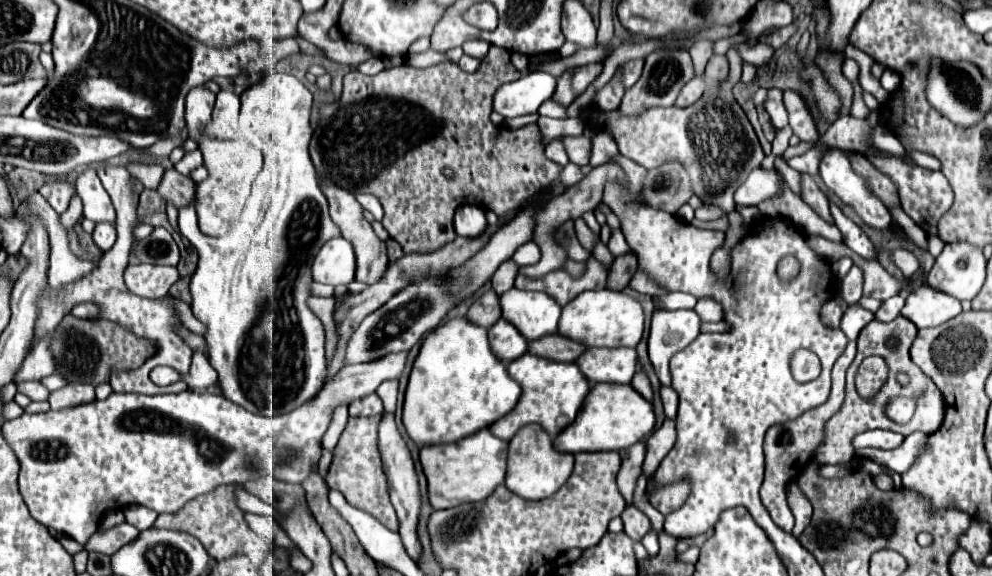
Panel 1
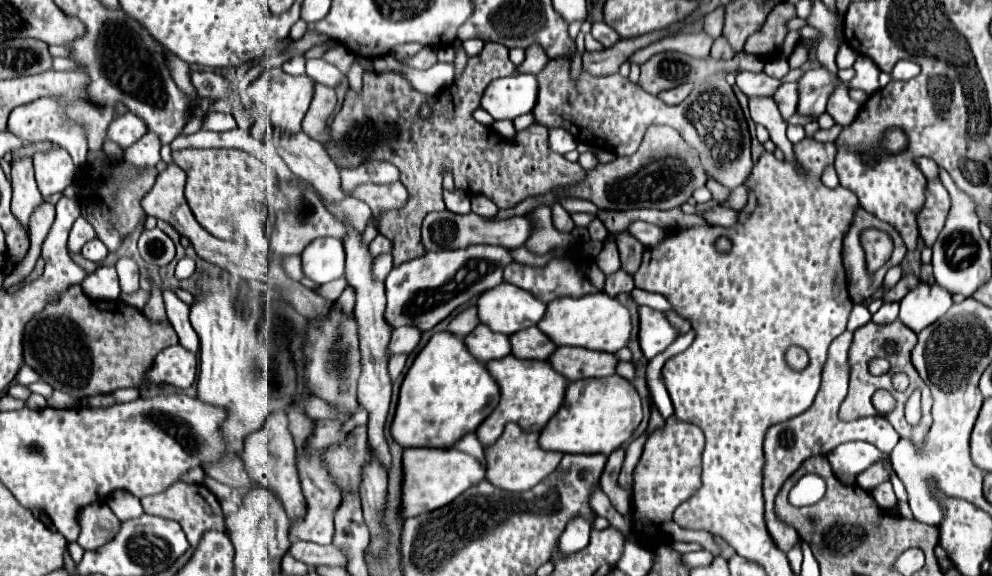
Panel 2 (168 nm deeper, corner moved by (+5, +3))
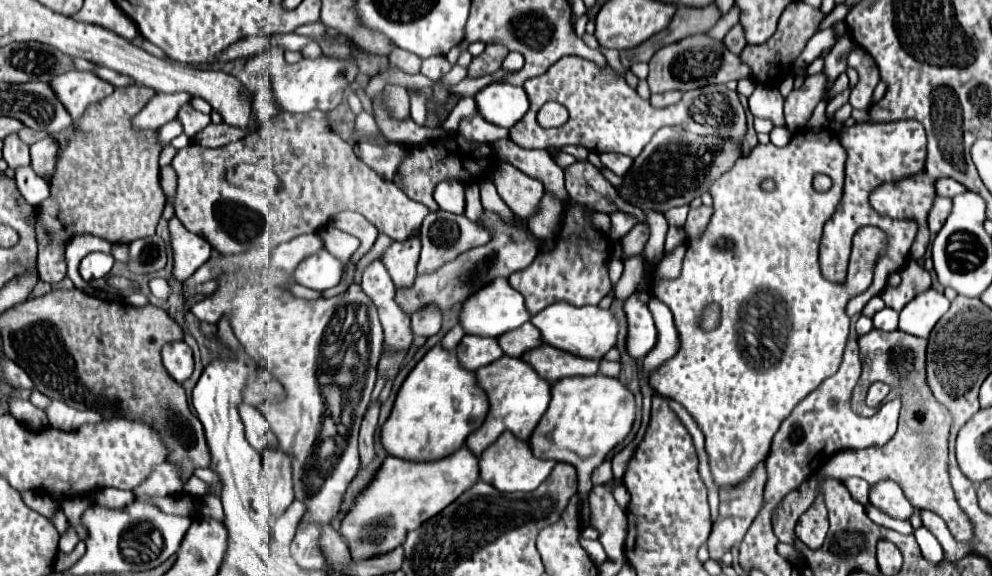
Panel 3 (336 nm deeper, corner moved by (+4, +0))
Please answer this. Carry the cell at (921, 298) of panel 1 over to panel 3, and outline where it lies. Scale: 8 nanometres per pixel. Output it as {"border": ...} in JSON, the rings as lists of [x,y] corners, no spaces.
{"border":[[[927,289],[901,309],[899,329],[915,337],[929,337],[931,329],[947,313],[947,309],[949,299],[935,289]]]}

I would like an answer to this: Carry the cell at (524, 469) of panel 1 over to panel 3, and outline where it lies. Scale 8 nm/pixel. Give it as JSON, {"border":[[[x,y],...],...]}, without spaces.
{"border":[[[505,431],[491,447],[487,447],[487,451],[483,451],[483,455],[479,457],[479,467],[481,467],[481,479],[491,483],[495,489],[503,491],[503,493],[515,493],[515,491],[535,491],[551,473],[553,469],[553,461],[545,461],[545,459],[537,459],[529,445],[525,441],[515,439],[515,435],[511,435],[509,431]]]}

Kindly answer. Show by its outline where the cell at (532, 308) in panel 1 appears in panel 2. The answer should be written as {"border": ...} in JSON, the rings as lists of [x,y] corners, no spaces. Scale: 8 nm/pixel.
{"border":[[[502,282],[498,288],[486,290],[478,298],[478,316],[482,324],[490,324],[494,332],[514,334],[524,328],[536,326],[546,314],[546,304],[532,292]]]}

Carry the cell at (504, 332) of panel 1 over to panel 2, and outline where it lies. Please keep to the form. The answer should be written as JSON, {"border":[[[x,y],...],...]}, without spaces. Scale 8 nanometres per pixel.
{"border":[[[478,324],[478,328],[474,328],[474,332],[464,338],[464,342],[470,348],[470,354],[476,360],[484,360],[484,364],[496,358],[504,358],[512,352],[510,338],[500,332],[492,332],[486,324]]]}

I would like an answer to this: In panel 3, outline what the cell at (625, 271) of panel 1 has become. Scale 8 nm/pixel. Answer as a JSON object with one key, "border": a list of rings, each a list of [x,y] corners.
{"border":[[[637,223],[637,225],[621,239],[625,257],[639,255],[639,253],[643,251],[647,239],[649,239],[649,225],[647,225],[647,223]]]}

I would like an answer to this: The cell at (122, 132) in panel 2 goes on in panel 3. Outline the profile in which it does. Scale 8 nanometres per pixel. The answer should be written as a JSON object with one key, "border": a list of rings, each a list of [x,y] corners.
{"border":[[[155,93],[153,99],[143,107],[143,111],[133,119],[133,127],[137,129],[159,129],[163,123],[177,117],[181,105],[191,99],[189,93]]]}

